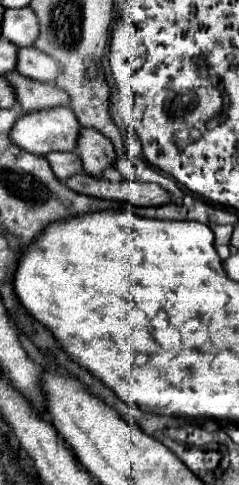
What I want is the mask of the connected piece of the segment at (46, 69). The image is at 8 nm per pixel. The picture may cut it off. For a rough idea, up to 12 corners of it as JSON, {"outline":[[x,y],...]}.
{"outline":[[18,48],[16,70],[32,80],[54,82],[60,66],[36,48]]}

